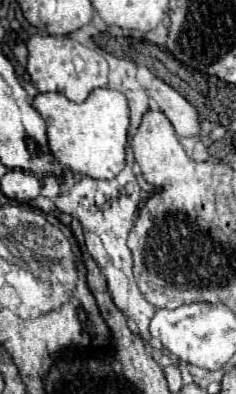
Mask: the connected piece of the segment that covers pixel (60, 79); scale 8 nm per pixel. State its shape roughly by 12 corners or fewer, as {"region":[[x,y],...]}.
{"region":[[32,35],[32,85],[84,103],[106,59],[70,37]]}

